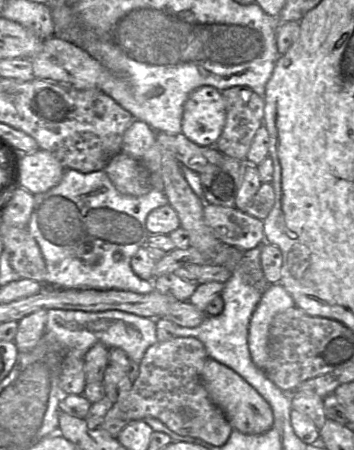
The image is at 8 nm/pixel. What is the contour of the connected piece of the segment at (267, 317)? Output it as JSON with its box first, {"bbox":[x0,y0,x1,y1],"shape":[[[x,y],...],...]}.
{"bbox":[248,283,294,370],"shape":[[[281,283],[270,284],[262,293],[248,330],[248,347],[254,364],[265,370],[268,359],[269,330],[273,318],[280,312],[294,307],[292,296]]]}

